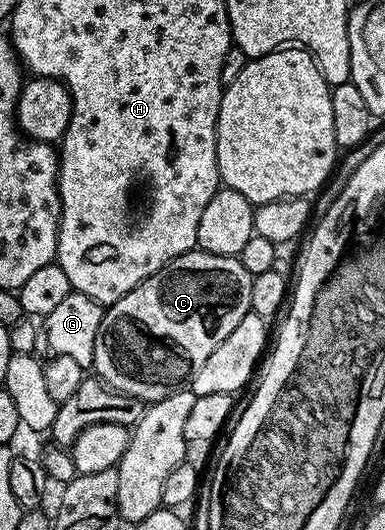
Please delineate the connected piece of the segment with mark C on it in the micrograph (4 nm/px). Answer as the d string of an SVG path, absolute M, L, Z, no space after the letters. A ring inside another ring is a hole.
M193 249L174 257L158 273L143 279L117 303L111 304L102 317L98 337L94 341L91 370L108 387L138 397L145 404L156 403L162 397L191 384L192 379L206 365L210 353L234 333L238 321L250 314L250 285L252 274L240 264L235 255L215 255Z

